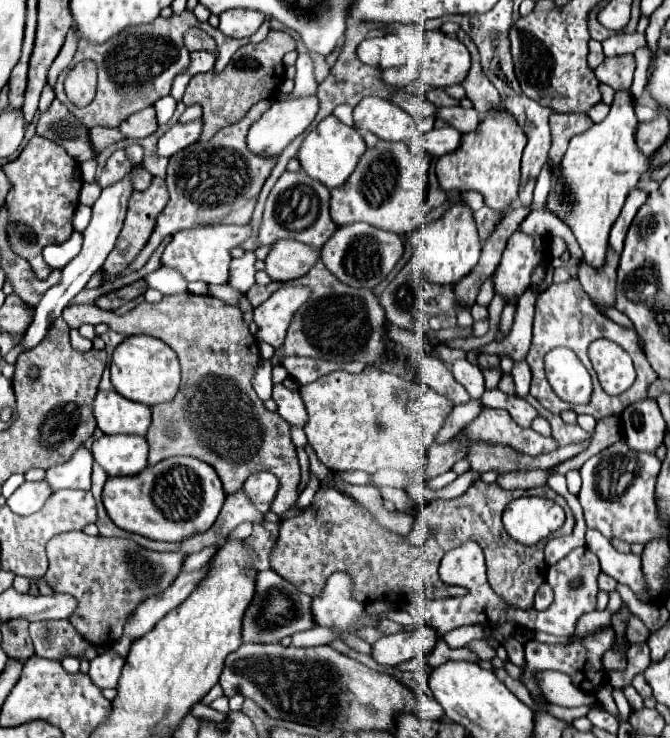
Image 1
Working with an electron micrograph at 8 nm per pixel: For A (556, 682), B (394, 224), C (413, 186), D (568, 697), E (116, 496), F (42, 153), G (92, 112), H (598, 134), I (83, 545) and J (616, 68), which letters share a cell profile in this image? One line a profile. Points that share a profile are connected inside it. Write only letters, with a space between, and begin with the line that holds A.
A D
B C
E
F
G
H
I
J

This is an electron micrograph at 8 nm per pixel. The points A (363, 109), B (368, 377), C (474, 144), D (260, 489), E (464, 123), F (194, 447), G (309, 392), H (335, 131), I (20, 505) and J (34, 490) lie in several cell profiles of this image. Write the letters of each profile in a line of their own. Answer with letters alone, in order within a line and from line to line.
A
B G
C
D
E
F
H
I J

